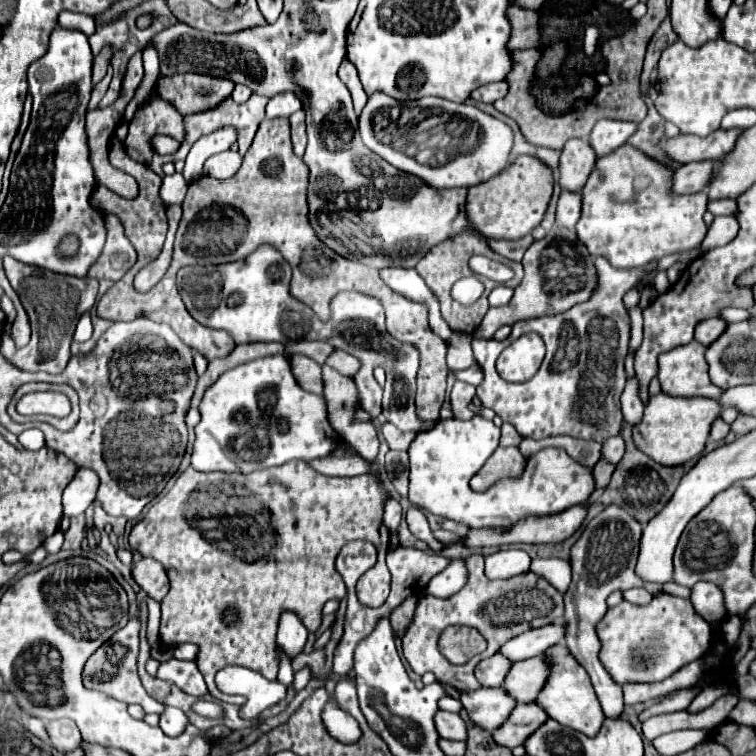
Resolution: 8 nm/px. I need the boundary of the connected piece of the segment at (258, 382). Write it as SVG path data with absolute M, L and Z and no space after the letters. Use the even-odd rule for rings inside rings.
M271 355L263 359L255 359L249 363L243 363L231 371L225 371L207 391L205 397L199 405L201 411L201 423L195 427L195 445L193 445L193 455L191 455L191 465L197 471L225 471L225 473L249 473L261 467L275 467L283 465L291 459L303 459L311 461L317 457L325 457L339 445L339 435L331 427L327 419L327 403L323 395L315 395L309 391L303 391L291 373L289 361L283 355ZM253 429L261 429L267 435L267 449L237 449L235 439L239 435L247 435Z

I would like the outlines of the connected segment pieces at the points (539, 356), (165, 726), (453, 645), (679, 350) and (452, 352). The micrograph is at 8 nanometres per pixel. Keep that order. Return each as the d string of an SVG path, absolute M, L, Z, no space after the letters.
M527 333L513 341L497 359L499 375L509 383L531 379L545 357L545 343L537 333Z
M167 707L159 721L159 727L167 735L179 735L179 733L183 733L183 729L187 725L189 725L189 717L181 709L175 709L175 707Z
M447 627L441 635L441 653L451 663L467 663L475 655L483 653L485 645L485 639L473 627Z
M691 341L687 345L675 347L671 353L659 355L659 365L707 365L703 349L707 347L699 341Z
M453 333L451 339L447 341L449 351L447 351L447 365L451 371L459 371L459 369L467 369L475 363L473 359L473 351L471 351L471 343L469 343L469 335L465 333Z

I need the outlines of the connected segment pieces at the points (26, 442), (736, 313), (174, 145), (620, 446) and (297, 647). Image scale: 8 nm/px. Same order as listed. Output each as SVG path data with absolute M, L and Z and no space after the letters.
M27 429L27 431L23 431L23 433L19 435L19 443L21 443L25 449L29 449L29 451L39 451L39 449L45 445L43 433L41 433L39 429Z
M723 309L721 317L723 317L725 321L729 321L729 323L737 323L737 321L749 319L751 315L749 315L749 311L743 311L743 309Z
M165 135L155 137L151 141L151 145L153 145L153 151L159 153L159 155L171 155L171 153L175 153L179 149L179 141L175 141L171 137L165 137Z
M615 435L615 437L609 437L603 445L603 457L611 463L617 463L625 453L625 441L621 435Z
M287 611L287 613L281 615L279 631L277 631L277 643L279 643L279 647L285 651L285 655L289 659L297 657L303 651L303 647L307 643L307 635L309 635L309 631L299 621L299 617L295 617L295 613Z

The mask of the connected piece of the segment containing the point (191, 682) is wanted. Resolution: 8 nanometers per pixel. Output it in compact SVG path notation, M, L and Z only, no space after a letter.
M165 661L161 663L155 677L177 685L183 693L193 695L197 699L207 695L207 685L203 681L203 675L199 673L193 661Z

